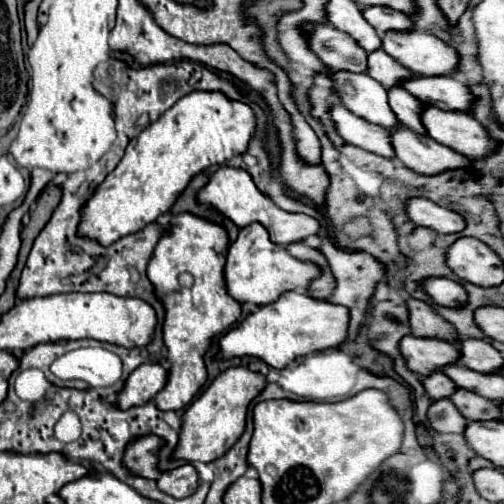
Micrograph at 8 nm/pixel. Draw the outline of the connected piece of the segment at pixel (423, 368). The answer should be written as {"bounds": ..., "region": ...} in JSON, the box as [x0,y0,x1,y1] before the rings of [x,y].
{"bounds":[398,335,458,375],"region":[[[404,335],[398,343],[398,349],[406,359],[408,369],[418,375],[438,371],[442,365],[458,361],[458,345],[444,339]]]}

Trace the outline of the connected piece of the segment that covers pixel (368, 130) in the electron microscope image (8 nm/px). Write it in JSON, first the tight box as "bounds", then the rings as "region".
{"bounds":[330,105,394,157],"region":[[[334,105],[330,109],[330,119],[334,123],[336,133],[346,143],[378,153],[382,157],[394,157],[394,153],[390,153],[390,141],[386,141],[388,129],[382,129],[380,125],[374,125],[362,117],[356,117],[342,105]]]}

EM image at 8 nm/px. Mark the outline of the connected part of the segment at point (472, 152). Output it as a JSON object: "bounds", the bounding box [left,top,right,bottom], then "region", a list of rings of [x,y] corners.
{"bounds":[420,103,498,159],"region":[[[422,103],[420,121],[428,137],[474,159],[490,155],[498,145],[496,141],[490,141],[482,125],[464,111],[442,111],[432,103]]]}

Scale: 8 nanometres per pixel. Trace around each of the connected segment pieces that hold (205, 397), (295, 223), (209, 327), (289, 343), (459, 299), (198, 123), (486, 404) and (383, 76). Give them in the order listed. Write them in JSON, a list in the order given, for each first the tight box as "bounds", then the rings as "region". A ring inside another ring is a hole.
[{"bounds":[172,367,266,463],"region":[[[230,367],[222,371],[210,383],[210,387],[202,395],[198,395],[194,403],[184,411],[178,445],[172,451],[172,459],[184,459],[188,463],[210,463],[222,457],[222,453],[226,453],[226,449],[230,449],[230,445],[234,445],[234,441],[238,441],[238,437],[242,435],[242,429],[246,425],[246,409],[264,385],[266,381],[262,381],[262,375],[246,367]]]},{"bounds":[196,165,320,245],"region":[[[222,165],[210,179],[208,183],[198,191],[196,201],[202,205],[212,205],[218,213],[222,213],[224,217],[228,217],[236,227],[246,227],[250,223],[262,223],[268,233],[270,239],[278,245],[290,245],[296,241],[304,241],[310,235],[316,235],[320,225],[314,217],[308,215],[300,215],[300,213],[286,213],[282,209],[278,209],[270,197],[266,197],[264,193],[260,193],[252,181],[252,177],[244,171],[244,169],[234,169],[228,165]]]},{"bounds":[146,213,240,411],"region":[[[180,213],[172,215],[170,225],[166,227],[166,235],[160,237],[148,263],[146,275],[154,285],[158,301],[162,301],[166,309],[162,337],[166,345],[166,359],[170,363],[168,381],[152,399],[160,411],[178,411],[194,399],[206,381],[206,367],[202,357],[210,347],[212,337],[226,331],[240,317],[240,303],[226,293],[222,279],[226,253],[228,235],[224,227],[190,213]],[[186,271],[194,277],[192,287],[180,287],[178,283],[178,275]]]},{"bounds":[214,291,350,369],"region":[[[286,291],[274,303],[258,307],[238,327],[230,329],[218,341],[218,353],[214,357],[232,359],[250,355],[262,359],[274,369],[284,369],[298,357],[338,347],[348,335],[348,321],[350,315],[342,305],[334,305],[330,301],[314,301],[312,297],[306,297],[306,293],[298,291]]]},{"bounds":[422,277,466,307],"region":[[[430,277],[422,281],[424,291],[434,299],[434,303],[444,307],[458,307],[466,303],[466,291],[460,283],[448,279],[448,277]]]},{"bounds":[78,91,256,247],"region":[[[202,91],[188,93],[174,107],[170,107],[164,115],[160,115],[158,121],[150,123],[138,137],[134,137],[128,143],[126,153],[116,165],[116,169],[108,173],[108,177],[94,189],[92,197],[82,207],[78,235],[84,239],[96,241],[102,247],[108,247],[120,237],[136,233],[144,229],[144,225],[154,223],[162,213],[170,211],[176,197],[184,191],[184,187],[194,175],[198,175],[210,165],[222,165],[234,155],[244,153],[254,129],[256,129],[256,119],[248,105],[230,101],[222,93],[202,93]]]},{"bounds":[450,389,498,421],"region":[[[456,389],[450,395],[450,401],[458,407],[464,419],[468,421],[488,421],[498,419],[498,407],[494,401],[488,401],[484,397],[478,397],[476,393],[470,393],[466,389]]]},{"bounds":[366,49,410,89],"region":[[[376,49],[368,53],[366,73],[378,83],[382,83],[386,89],[390,89],[390,85],[398,85],[398,77],[402,77],[402,73],[410,73],[410,71],[398,65],[398,61],[394,61],[390,55],[382,53],[382,49]]]}]

